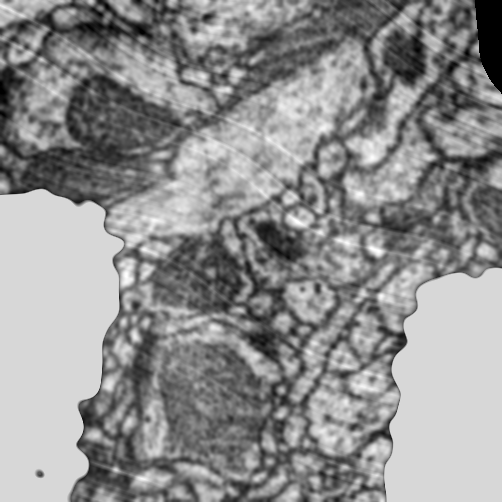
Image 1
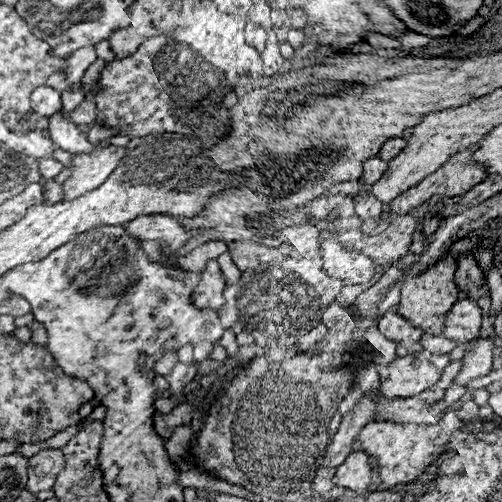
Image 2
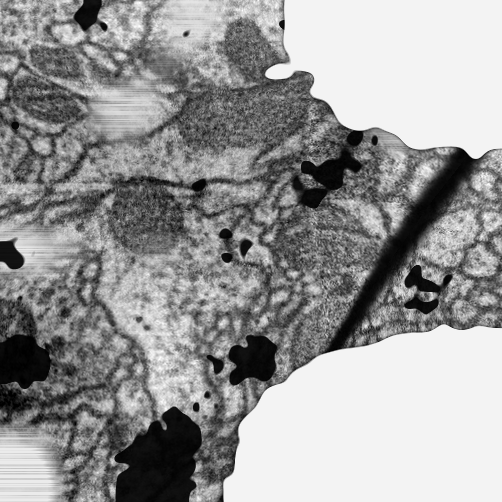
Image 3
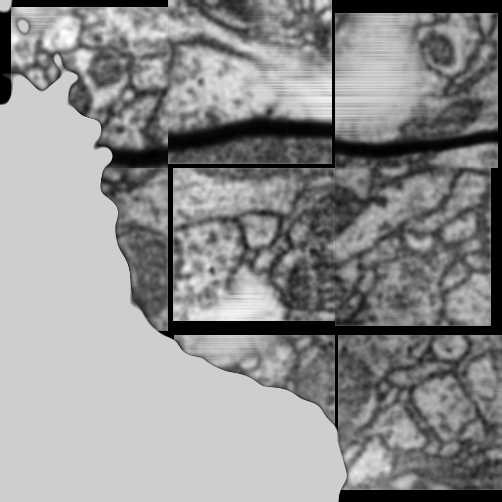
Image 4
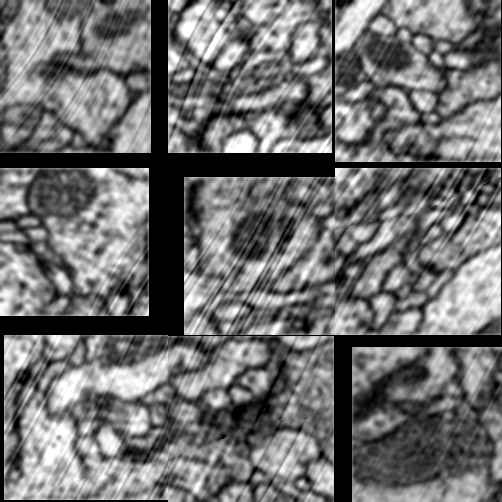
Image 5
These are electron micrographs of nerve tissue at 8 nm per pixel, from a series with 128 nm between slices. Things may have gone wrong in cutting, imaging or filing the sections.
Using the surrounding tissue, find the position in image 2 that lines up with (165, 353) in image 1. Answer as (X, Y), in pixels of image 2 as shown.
(247, 382)

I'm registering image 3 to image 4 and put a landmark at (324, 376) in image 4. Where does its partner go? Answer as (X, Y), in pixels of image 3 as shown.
(327, 335)

